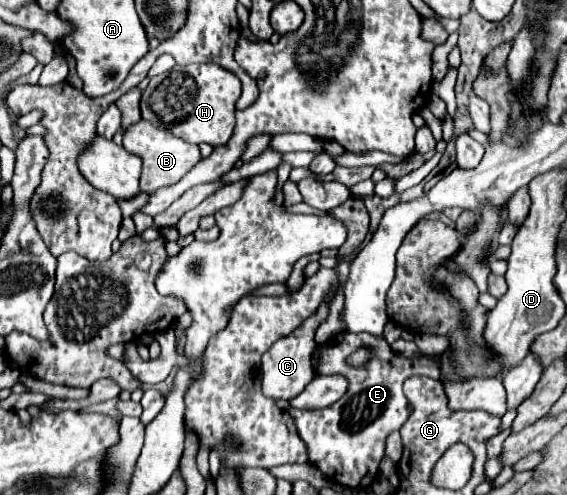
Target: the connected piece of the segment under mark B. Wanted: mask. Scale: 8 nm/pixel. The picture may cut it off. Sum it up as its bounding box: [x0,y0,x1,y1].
[123,120,199,194]

